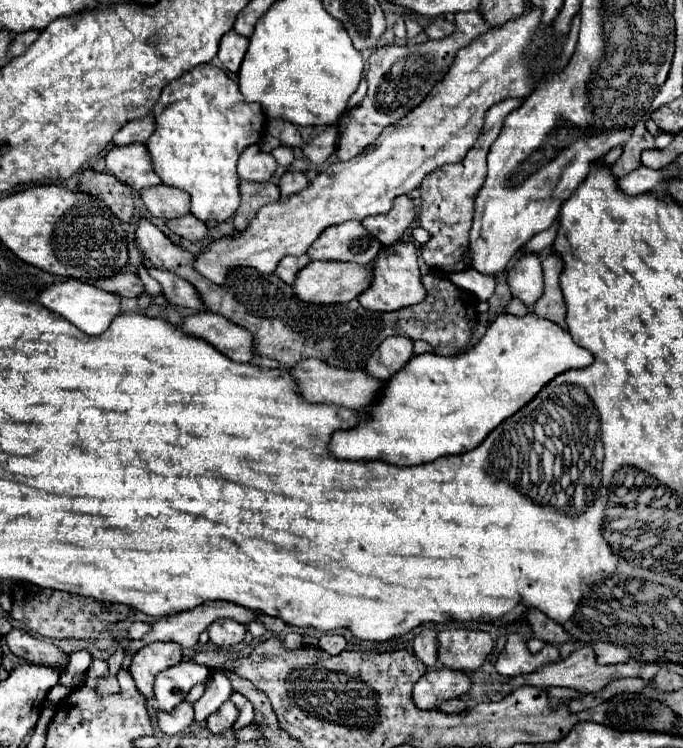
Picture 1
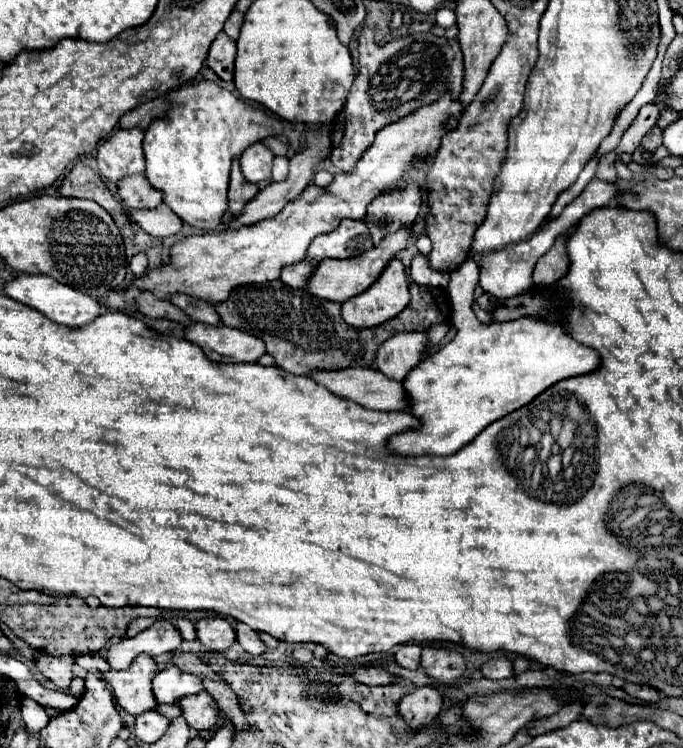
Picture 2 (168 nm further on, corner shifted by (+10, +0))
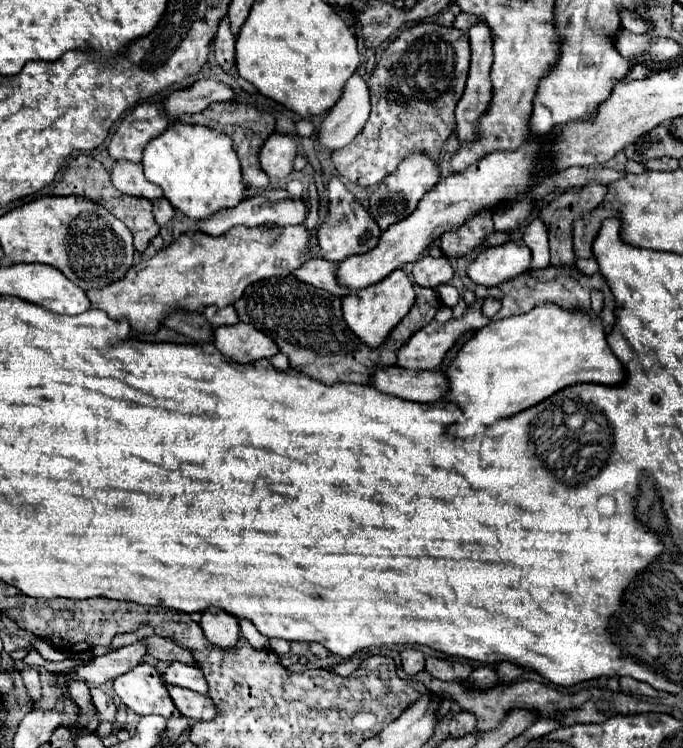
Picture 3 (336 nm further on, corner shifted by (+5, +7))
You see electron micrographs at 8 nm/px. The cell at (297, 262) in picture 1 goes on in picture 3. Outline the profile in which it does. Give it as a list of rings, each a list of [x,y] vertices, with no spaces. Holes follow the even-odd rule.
[[[311,258],[307,260],[301,268],[297,268],[293,274],[305,282],[305,284],[311,284],[315,288],[323,288],[323,290],[329,290],[337,296],[345,296],[349,294],[347,288],[339,286],[337,284],[337,278],[335,278],[335,272],[337,272],[337,262],[329,262],[329,260],[323,260],[323,258]]]

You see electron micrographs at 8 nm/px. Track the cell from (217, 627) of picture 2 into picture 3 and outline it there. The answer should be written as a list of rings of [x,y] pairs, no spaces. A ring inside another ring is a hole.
[[[203,612],[199,626],[205,632],[205,638],[221,648],[233,648],[239,640],[239,620],[231,614],[219,612]]]

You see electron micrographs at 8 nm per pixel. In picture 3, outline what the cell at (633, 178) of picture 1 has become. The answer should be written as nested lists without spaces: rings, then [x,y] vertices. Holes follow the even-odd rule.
[[[511,240],[501,246],[485,248],[467,268],[469,278],[481,286],[499,286],[501,282],[531,268],[531,250],[523,240]]]

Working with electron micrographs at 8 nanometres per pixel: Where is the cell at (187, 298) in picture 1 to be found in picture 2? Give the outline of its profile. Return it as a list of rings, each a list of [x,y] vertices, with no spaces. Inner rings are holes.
[[[172,295],[170,297],[174,305],[178,305],[192,321],[196,323],[206,323],[206,325],[220,325],[220,315],[210,303],[198,301],[188,295]]]

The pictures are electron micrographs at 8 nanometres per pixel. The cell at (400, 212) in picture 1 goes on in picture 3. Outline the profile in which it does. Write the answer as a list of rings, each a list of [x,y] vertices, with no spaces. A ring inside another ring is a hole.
[[[413,152],[409,158],[405,158],[405,162],[393,172],[389,174],[371,194],[369,198],[369,214],[375,218],[375,222],[379,224],[381,230],[387,230],[391,224],[407,218],[417,202],[439,182],[439,168],[425,158],[421,152]]]

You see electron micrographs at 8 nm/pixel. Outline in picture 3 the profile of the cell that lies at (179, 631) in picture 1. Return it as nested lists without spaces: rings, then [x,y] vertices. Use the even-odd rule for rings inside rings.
[[[137,640],[135,644],[111,650],[103,656],[97,656],[95,660],[79,666],[77,672],[67,674],[65,680],[77,678],[83,682],[93,682],[93,684],[103,684],[107,680],[113,680],[119,674],[129,672],[133,666],[137,666],[143,656],[147,654],[147,646],[143,640]]]

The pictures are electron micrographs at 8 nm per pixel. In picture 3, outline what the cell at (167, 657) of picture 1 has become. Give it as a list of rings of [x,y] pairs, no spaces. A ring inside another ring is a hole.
[[[147,662],[135,666],[127,674],[113,678],[113,688],[121,702],[139,716],[147,714],[159,714],[163,718],[179,716],[179,710],[173,706],[161,674],[157,672],[155,666]]]

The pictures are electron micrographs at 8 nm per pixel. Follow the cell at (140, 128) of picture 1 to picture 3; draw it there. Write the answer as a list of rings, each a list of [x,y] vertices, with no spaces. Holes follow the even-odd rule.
[[[197,80],[187,88],[175,90],[163,100],[163,112],[169,120],[177,120],[183,114],[195,114],[205,110],[211,102],[233,100],[233,92],[227,84],[217,80]]]

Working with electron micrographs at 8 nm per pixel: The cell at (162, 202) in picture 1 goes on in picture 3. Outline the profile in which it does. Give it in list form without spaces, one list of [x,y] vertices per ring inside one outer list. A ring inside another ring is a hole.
[[[115,162],[111,168],[111,180],[117,190],[121,190],[129,196],[141,196],[151,202],[155,202],[157,198],[163,196],[163,190],[145,178],[141,164]]]

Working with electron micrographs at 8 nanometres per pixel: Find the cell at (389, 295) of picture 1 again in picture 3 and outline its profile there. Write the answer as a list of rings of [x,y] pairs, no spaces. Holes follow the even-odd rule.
[[[399,268],[391,272],[385,280],[343,296],[343,318],[367,346],[381,346],[381,338],[385,338],[385,334],[389,334],[389,328],[393,328],[411,310],[413,302],[415,302],[413,284],[405,270]]]

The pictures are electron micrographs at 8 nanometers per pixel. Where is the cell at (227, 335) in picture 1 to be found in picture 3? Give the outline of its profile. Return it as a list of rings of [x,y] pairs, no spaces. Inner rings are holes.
[[[243,322],[215,328],[213,344],[225,358],[241,364],[259,358],[271,358],[279,352],[277,344],[269,336],[261,334],[253,324]]]

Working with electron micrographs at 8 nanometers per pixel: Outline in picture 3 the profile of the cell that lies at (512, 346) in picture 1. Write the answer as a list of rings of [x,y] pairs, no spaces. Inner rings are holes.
[[[553,304],[535,306],[527,314],[509,316],[505,320],[491,322],[471,334],[471,338],[461,346],[447,372],[449,388],[445,392],[445,400],[457,404],[461,408],[461,420],[447,426],[449,436],[469,436],[481,426],[489,426],[497,418],[513,416],[545,398],[555,394],[557,390],[575,384],[575,382],[597,382],[597,384],[619,384],[623,380],[623,366],[619,358],[611,352],[605,330],[599,320],[589,320],[583,314],[567,312]]]

